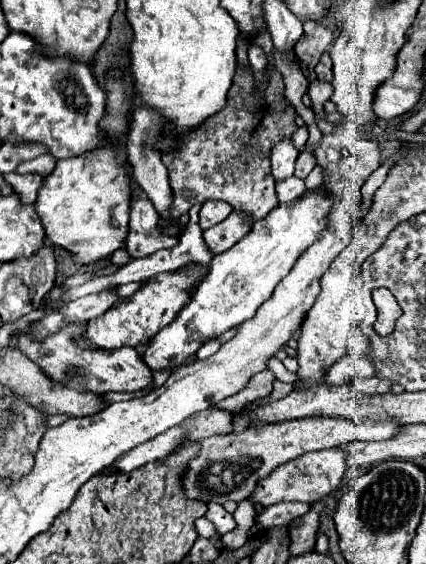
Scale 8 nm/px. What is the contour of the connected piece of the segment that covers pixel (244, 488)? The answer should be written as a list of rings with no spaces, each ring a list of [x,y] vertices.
[[[303,418],[281,424],[267,424],[263,428],[247,428],[239,434],[213,436],[199,442],[201,450],[193,460],[189,460],[181,484],[189,500],[195,498],[205,504],[223,504],[227,500],[239,502],[253,492],[259,478],[265,478],[267,472],[275,470],[283,462],[295,460],[307,452],[325,450],[355,440],[387,440],[395,436],[399,428],[401,424],[395,422],[377,424],[367,420],[363,424],[355,424],[351,420],[341,418]]]

